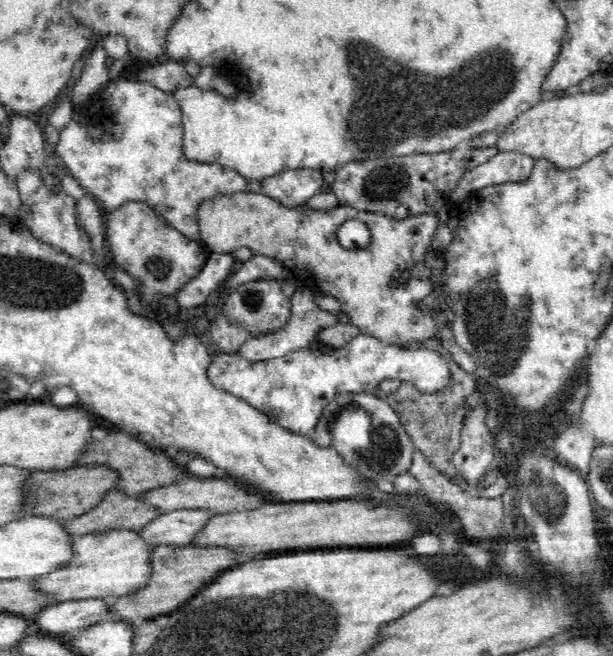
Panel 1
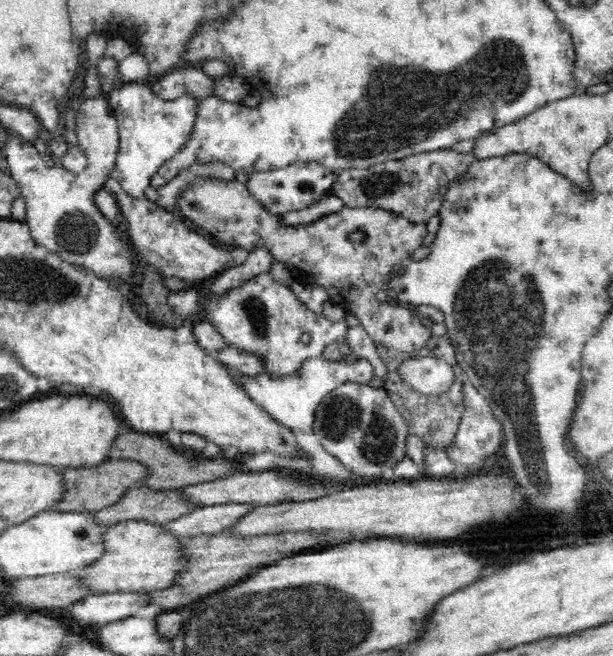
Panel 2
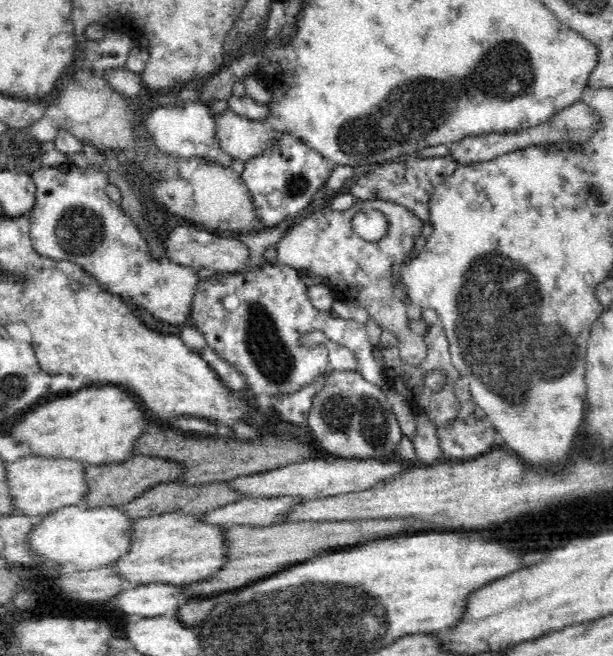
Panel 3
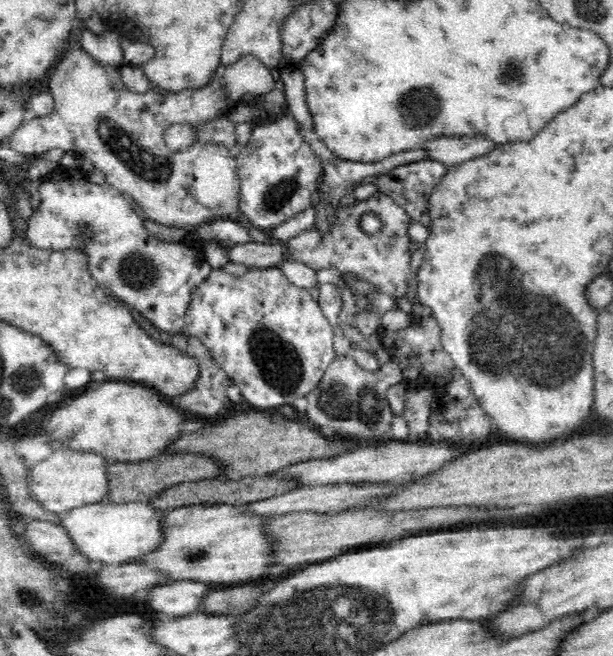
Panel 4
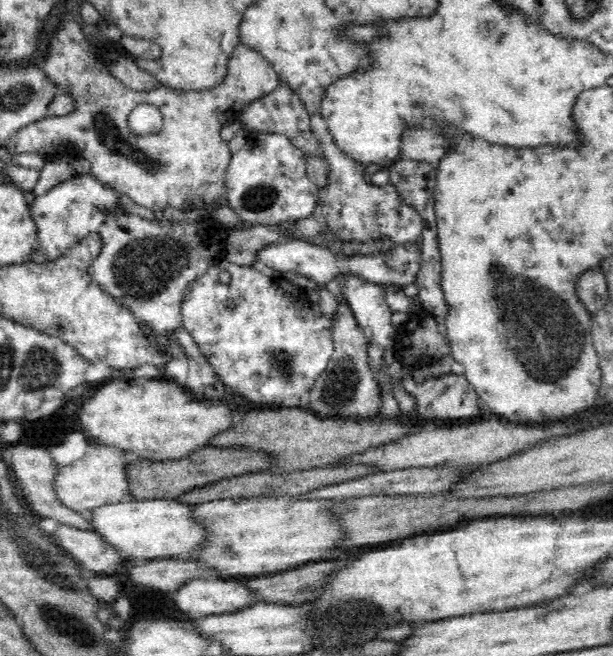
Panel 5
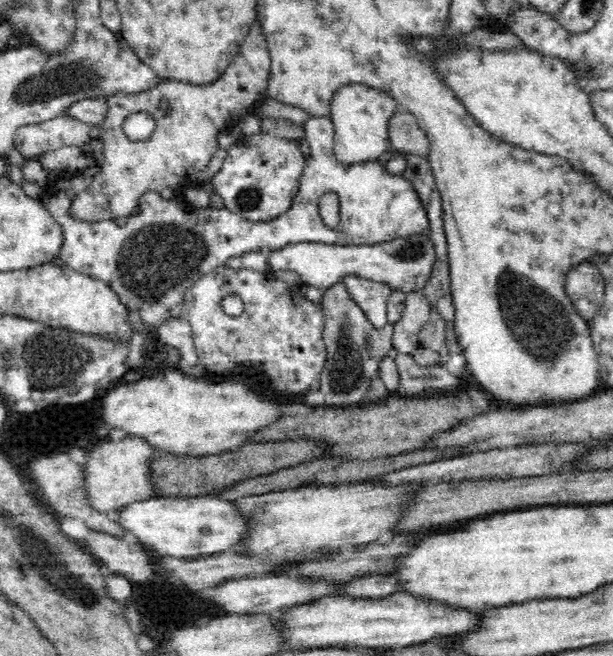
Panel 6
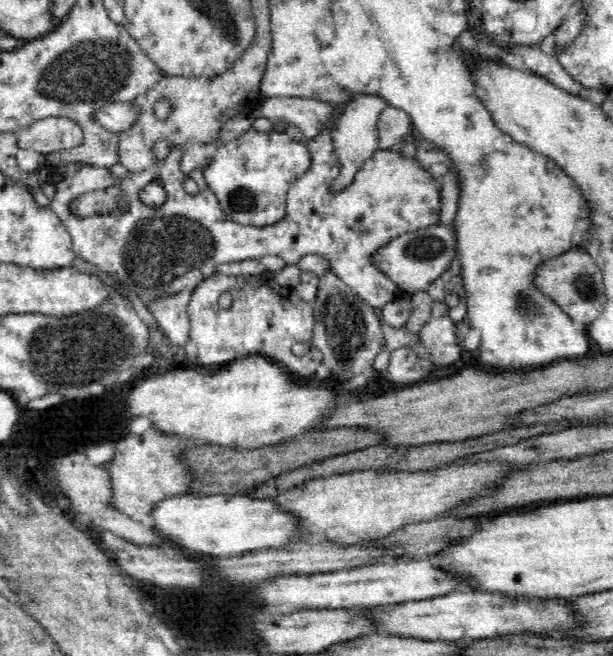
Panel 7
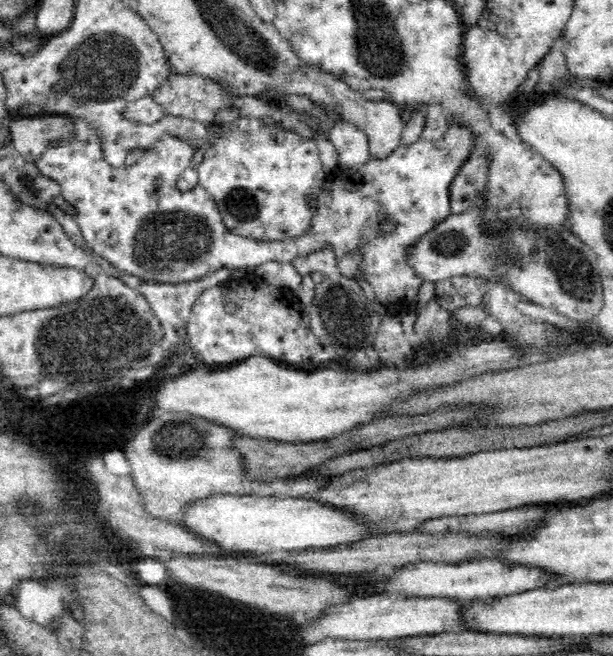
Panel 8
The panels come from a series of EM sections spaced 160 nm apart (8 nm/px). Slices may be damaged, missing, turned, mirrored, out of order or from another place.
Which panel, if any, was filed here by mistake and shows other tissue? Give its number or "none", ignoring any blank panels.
none

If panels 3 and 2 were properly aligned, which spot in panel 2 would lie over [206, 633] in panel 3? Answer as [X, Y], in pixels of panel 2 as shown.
[206, 633]

